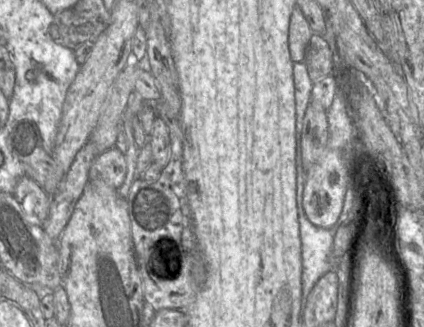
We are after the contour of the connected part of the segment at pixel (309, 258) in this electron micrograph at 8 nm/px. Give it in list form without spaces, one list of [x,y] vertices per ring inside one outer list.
[[[297,207],[301,240],[303,306],[317,281],[331,271],[330,251],[337,226],[320,228],[307,218],[303,207]]]

